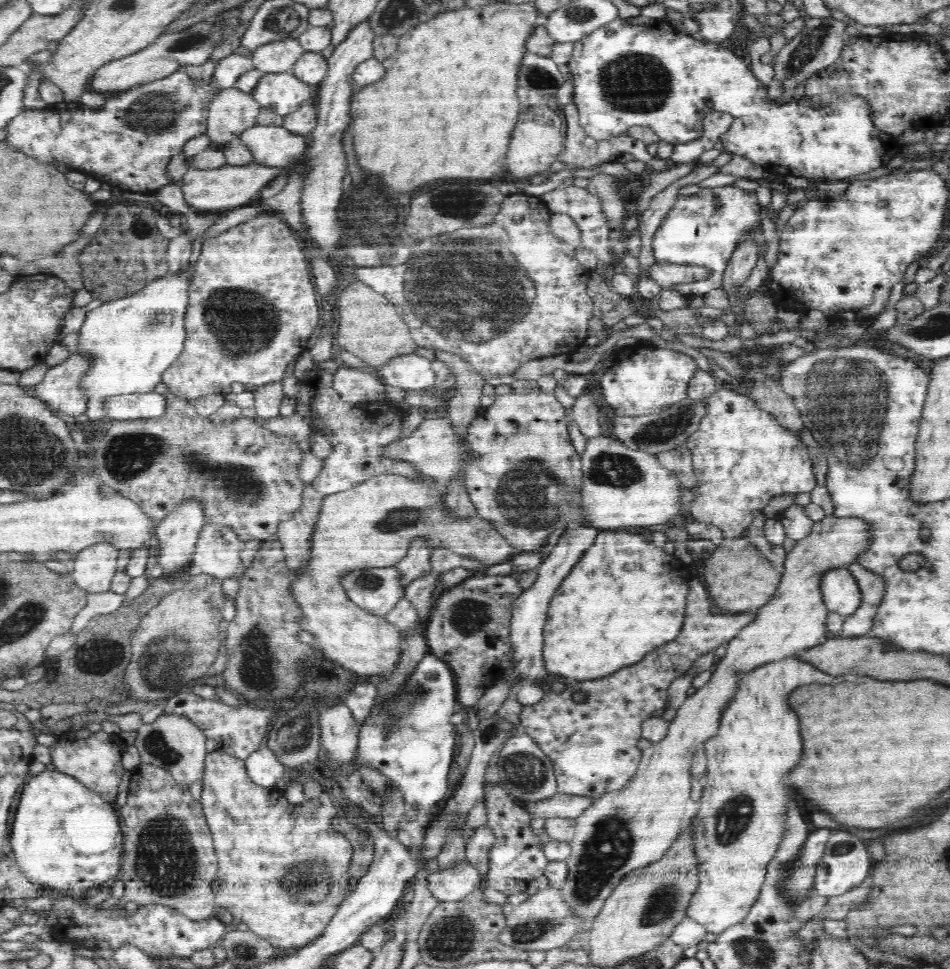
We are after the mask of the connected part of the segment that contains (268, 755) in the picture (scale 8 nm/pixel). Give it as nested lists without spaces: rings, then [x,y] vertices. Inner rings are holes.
[[[264,744],[258,745],[256,750],[246,757],[245,767],[250,780],[264,788],[276,787],[276,782],[284,776],[283,764]]]

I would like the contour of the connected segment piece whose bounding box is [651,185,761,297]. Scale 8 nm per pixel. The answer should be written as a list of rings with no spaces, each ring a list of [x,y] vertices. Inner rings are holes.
[[[732,185],[702,188],[692,196],[678,196],[674,208],[666,214],[660,228],[652,237],[651,247],[655,262],[670,264],[697,264],[711,270],[707,279],[678,284],[676,289],[687,296],[702,296],[714,288],[722,287],[722,278],[739,240],[760,229],[761,205],[757,193]],[[715,199],[721,203],[716,207]]]

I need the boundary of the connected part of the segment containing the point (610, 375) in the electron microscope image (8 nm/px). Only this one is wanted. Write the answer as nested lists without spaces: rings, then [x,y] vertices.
[[[651,346],[637,350],[628,360],[615,361],[599,384],[611,415],[644,415],[661,412],[685,400],[698,368],[696,360],[688,354]]]

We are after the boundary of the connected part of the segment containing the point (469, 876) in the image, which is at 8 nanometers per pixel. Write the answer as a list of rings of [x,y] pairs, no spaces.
[[[467,860],[452,868],[435,869],[427,878],[428,889],[438,902],[464,900],[481,882],[480,872]]]

